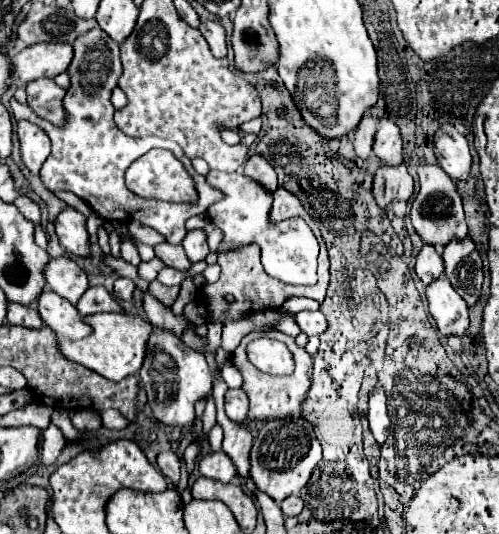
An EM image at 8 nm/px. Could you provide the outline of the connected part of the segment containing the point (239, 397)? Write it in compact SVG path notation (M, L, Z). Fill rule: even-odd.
M242 388L238 390L228 390L226 392L226 416L234 422L242 422L246 420L246 414L248 414L248 396Z

